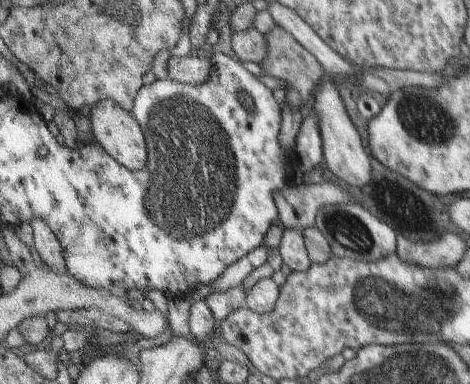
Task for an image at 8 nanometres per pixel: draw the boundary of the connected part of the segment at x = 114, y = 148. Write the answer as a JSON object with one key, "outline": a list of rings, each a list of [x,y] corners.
{"outline":[[[102,99],[89,111],[89,125],[94,136],[94,142],[101,145],[114,160],[118,161],[124,168],[131,171],[144,170],[146,160],[146,147],[144,146],[144,133],[142,128],[134,120],[132,113],[126,112],[121,105],[112,99]]]}

